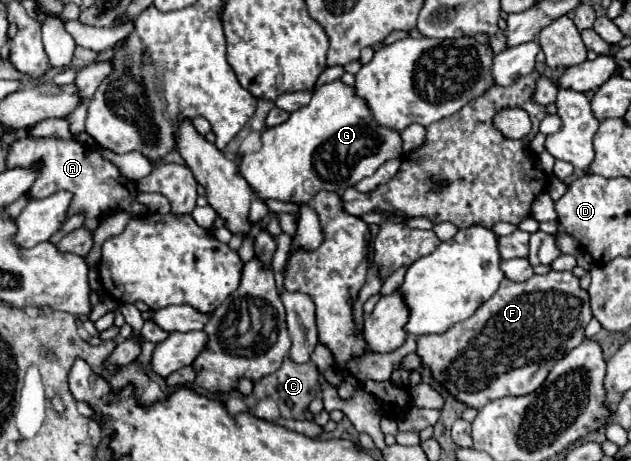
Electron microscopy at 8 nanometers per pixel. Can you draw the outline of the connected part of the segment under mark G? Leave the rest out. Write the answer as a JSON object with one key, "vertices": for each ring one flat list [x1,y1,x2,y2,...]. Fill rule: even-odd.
{"vertices":[[338,79,332,83,320,85,314,91,312,101,306,107,294,111,288,121,266,129,262,133,260,151,244,155,240,163,240,173,248,181,248,185,256,191,256,195,262,199,308,203,322,189,334,191,338,195,344,193,344,189,354,187,364,177,370,177,382,163,386,163,388,159,402,157,402,153,404,151,402,151,400,133,396,133,396,129,376,125,376,119,368,109,368,101,358,97,352,85,344,85]]}

